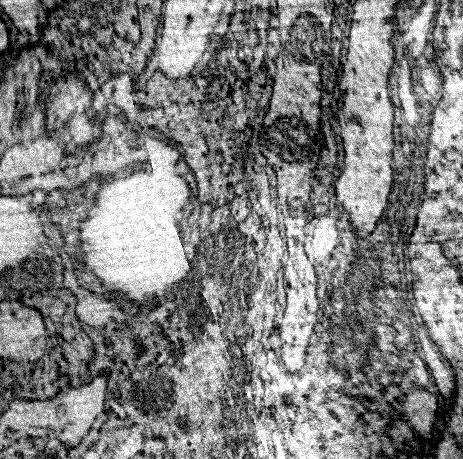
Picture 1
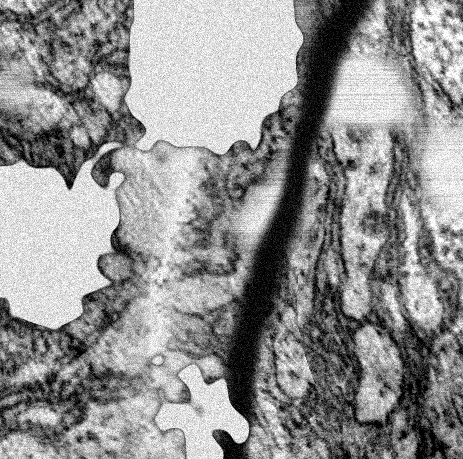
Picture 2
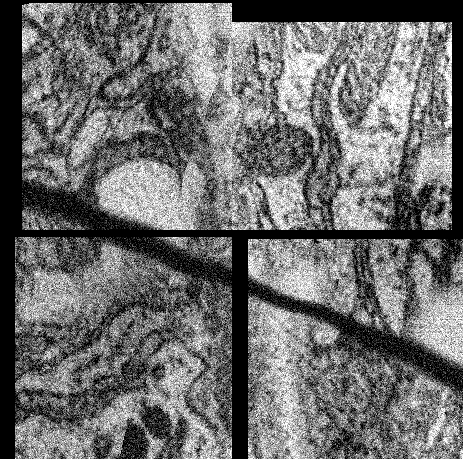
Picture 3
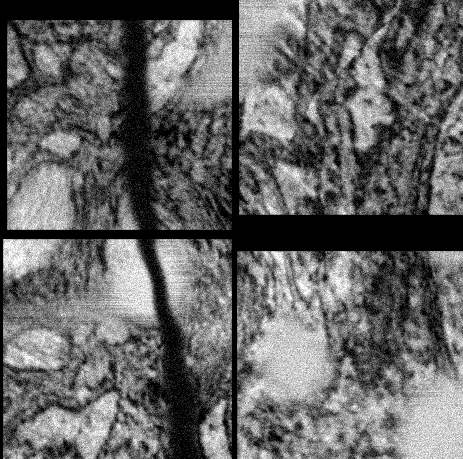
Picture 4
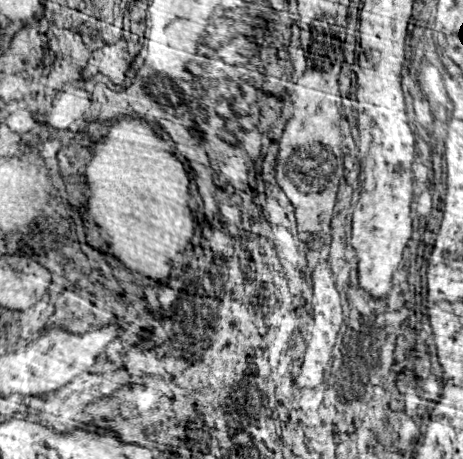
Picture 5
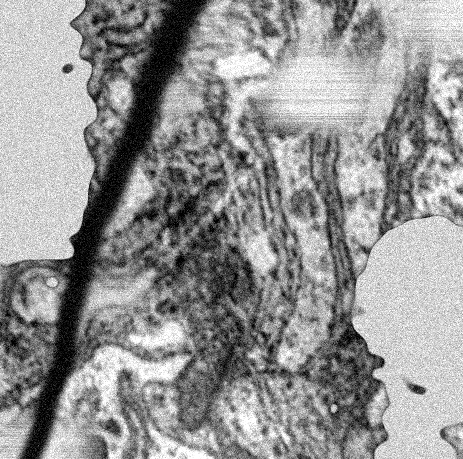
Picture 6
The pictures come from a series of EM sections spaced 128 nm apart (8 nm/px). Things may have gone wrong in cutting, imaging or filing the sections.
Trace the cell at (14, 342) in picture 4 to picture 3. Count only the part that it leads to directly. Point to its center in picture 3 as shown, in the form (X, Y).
(49, 298)

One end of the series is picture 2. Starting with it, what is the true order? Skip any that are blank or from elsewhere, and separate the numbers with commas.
2, 6, 3, 5, 1, 4

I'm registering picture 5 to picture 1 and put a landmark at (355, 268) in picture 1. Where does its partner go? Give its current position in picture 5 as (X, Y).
(373, 295)

